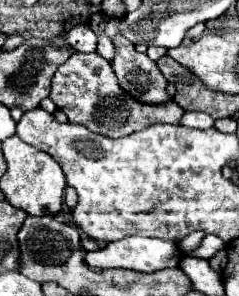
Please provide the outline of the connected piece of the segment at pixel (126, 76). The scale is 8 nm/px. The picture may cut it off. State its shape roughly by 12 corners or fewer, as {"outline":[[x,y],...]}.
{"outline":[[116,43],[110,61],[120,87],[136,101],[164,105],[164,75],[132,59],[132,43]]}

